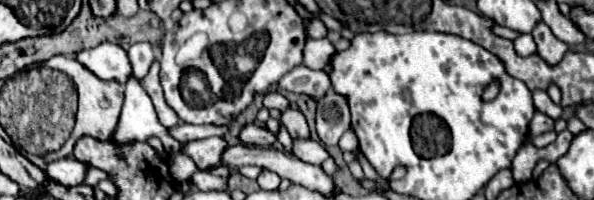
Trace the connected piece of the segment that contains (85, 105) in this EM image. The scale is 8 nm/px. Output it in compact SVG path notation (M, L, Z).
M58 55L58 57L52 57L50 62L42 62L37 64L37 66L49 66L50 69L56 69L56 71L66 73L76 85L78 107L72 137L62 145L62 149L58 149L56 153L48 153L48 157L30 157L30 161L32 161L34 165L38 165L40 169L44 169L44 165L48 165L50 161L72 155L72 149L74 149L76 141L78 141L80 137L84 137L84 135L90 135L90 137L94 137L94 139L98 139L98 141L108 141L108 137L112 135L112 129L116 129L116 121L118 121L118 117L120 117L120 109L122 109L122 101L124 101L124 87L122 87L118 81L100 81L94 73L90 73L90 71L88 71L80 61L76 61L74 57Z

